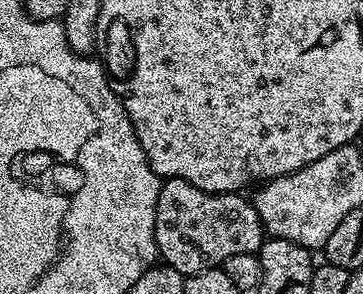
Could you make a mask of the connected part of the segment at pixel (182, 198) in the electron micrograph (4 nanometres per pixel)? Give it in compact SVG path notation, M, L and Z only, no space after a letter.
M182 178L165 179L158 190L158 210L154 218L154 238L159 259L183 276L193 276L202 270L227 265L227 260L235 256L259 253L266 239L264 223L258 218L255 203L242 197L235 192L207 192Z

